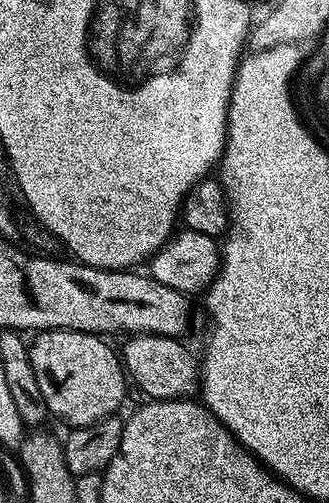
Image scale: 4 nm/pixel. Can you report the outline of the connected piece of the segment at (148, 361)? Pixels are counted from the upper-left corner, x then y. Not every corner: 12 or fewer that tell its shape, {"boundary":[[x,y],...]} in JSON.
{"boundary":[[129,335],[125,374],[150,400],[199,387],[199,363],[180,338]]}

